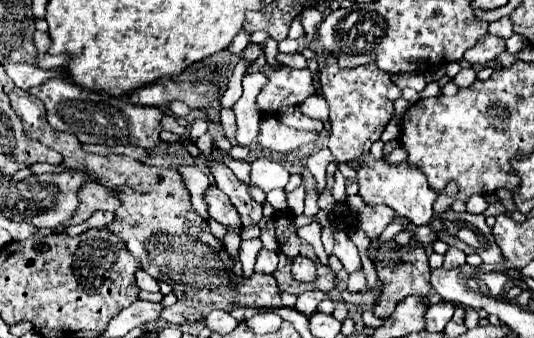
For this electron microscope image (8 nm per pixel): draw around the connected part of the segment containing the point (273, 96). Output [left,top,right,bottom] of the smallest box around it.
[257,66,315,114]

